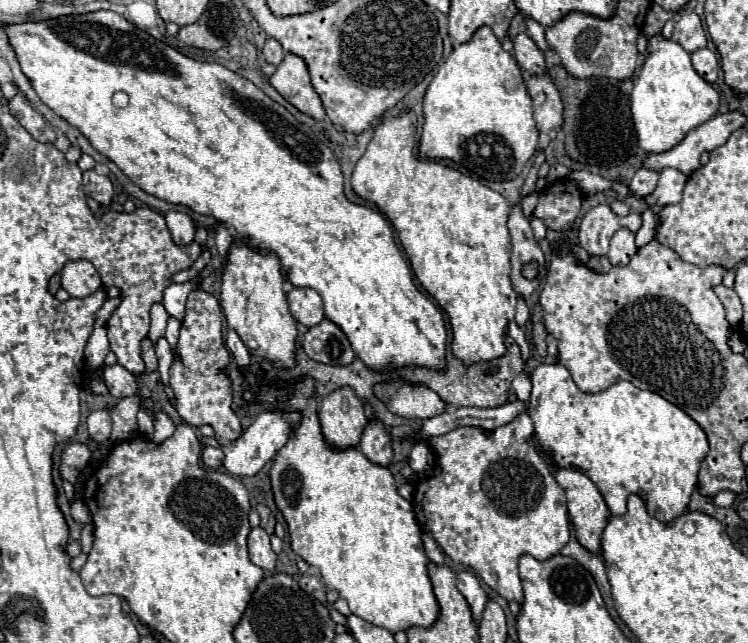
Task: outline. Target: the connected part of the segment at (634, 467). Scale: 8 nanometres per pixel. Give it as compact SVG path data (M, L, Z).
M539 364L531 374L531 382L533 392L527 412L535 422L535 438L539 446L559 468L577 468L589 476L603 494L611 514L621 516L631 494L639 494L645 500L649 514L661 522L671 522L685 512L697 486L699 466L709 452L707 436L693 418L663 396L639 390L627 380L619 380L603 392L585 394L575 386L569 370L561 364Z

